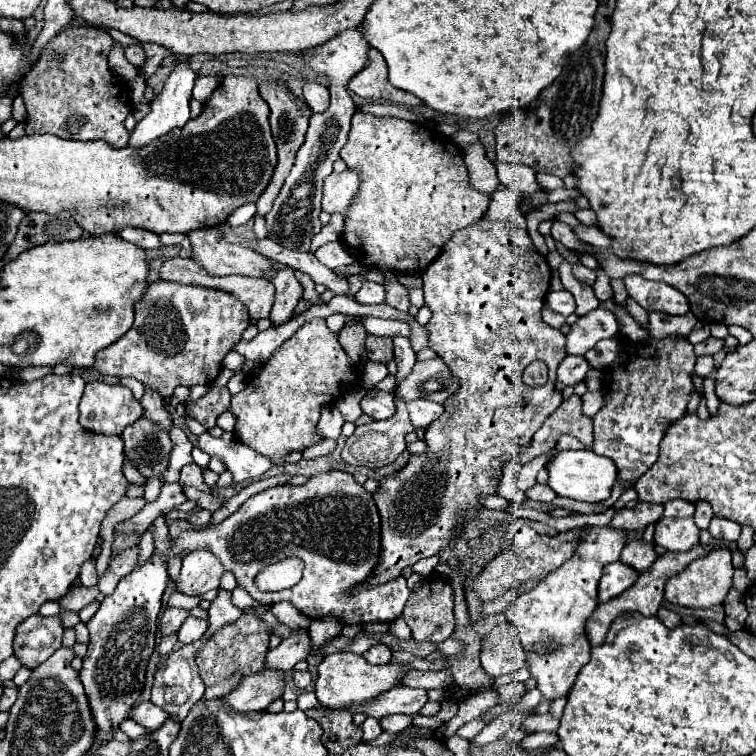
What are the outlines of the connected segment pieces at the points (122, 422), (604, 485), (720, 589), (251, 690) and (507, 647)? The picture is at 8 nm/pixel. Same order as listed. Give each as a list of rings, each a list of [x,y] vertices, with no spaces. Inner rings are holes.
[[[92,381],[80,401],[80,423],[90,431],[120,435],[124,427],[142,417],[142,405],[132,391],[122,385]]]
[[[580,449],[580,451],[562,451],[554,457],[554,461],[548,465],[548,485],[560,495],[570,497],[576,501],[586,503],[600,503],[606,501],[612,493],[612,487],[618,479],[618,469],[614,467],[612,459],[606,459],[604,455],[594,453],[592,449]]]
[[[716,547],[712,549],[708,555],[694,559],[684,571],[680,571],[678,575],[670,577],[666,581],[666,591],[664,591],[664,599],[674,603],[674,605],[682,605],[682,607],[692,607],[692,609],[706,609],[706,607],[714,607],[724,603],[728,591],[732,589],[732,575],[734,575],[734,565],[732,565],[732,553],[728,549]]]
[[[264,669],[258,675],[248,675],[244,681],[224,697],[236,711],[264,711],[274,699],[284,693],[284,673]]]
[[[508,621],[500,623],[492,627],[484,635],[484,639],[486,641],[480,651],[480,663],[488,675],[498,677],[498,675],[514,673],[520,667],[524,667],[526,655],[514,625],[510,625]]]

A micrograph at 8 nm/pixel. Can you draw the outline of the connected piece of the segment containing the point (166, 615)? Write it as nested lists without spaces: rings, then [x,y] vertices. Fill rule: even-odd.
[[[166,607],[162,617],[160,617],[160,633],[162,635],[174,635],[180,625],[184,623],[184,619],[188,617],[190,613],[184,611],[184,609],[178,609],[178,607]]]

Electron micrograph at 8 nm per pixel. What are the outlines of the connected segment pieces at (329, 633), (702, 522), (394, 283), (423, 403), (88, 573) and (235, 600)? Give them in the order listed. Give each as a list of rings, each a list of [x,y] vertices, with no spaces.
[[[314,619],[312,625],[308,627],[314,647],[324,645],[332,637],[338,637],[340,631],[342,631],[342,623],[338,623],[338,619]]]
[[[700,499],[700,501],[696,501],[696,503],[694,503],[694,507],[696,507],[696,513],[694,513],[694,521],[696,521],[696,525],[698,525],[698,527],[702,527],[702,529],[706,529],[706,527],[708,527],[708,523],[710,523],[710,519],[714,517],[710,503]]]
[[[384,271],[384,275],[386,275],[386,279],[388,279],[388,283],[386,283],[386,289],[388,289],[386,303],[392,305],[392,307],[396,307],[396,309],[400,309],[400,311],[408,311],[410,301],[408,301],[408,293],[406,293],[406,289],[398,283],[398,279],[396,279],[394,273],[390,275],[388,271]]]
[[[418,399],[408,403],[408,411],[410,411],[410,421],[414,427],[428,427],[432,421],[436,421],[442,415],[444,407],[428,399]]]
[[[88,559],[88,561],[80,567],[80,575],[78,575],[78,579],[80,579],[80,583],[86,585],[86,587],[96,585],[98,575],[96,575],[96,569],[94,569],[94,559]]]
[[[236,587],[234,591],[232,591],[232,605],[236,605],[238,609],[250,609],[250,607],[258,607],[258,603],[244,591],[244,589],[240,589],[240,587]]]

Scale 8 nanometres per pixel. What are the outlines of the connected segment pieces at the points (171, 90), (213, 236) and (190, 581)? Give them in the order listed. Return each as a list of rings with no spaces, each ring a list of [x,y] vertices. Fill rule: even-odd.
[[[178,65],[172,75],[166,79],[166,85],[164,89],[152,99],[150,103],[150,113],[136,123],[136,127],[132,129],[130,133],[130,141],[128,141],[128,147],[132,149],[142,149],[146,147],[148,143],[152,143],[154,139],[170,133],[172,129],[178,129],[178,127],[184,127],[186,121],[190,119],[190,97],[192,97],[192,87],[194,87],[194,79],[196,79],[196,73],[188,67],[188,65]]]
[[[218,227],[194,229],[188,233],[192,243],[192,255],[198,265],[208,275],[228,277],[228,275],[248,275],[262,277],[270,269],[270,261],[242,243],[230,243],[218,237]]]
[[[192,551],[182,559],[176,589],[184,595],[200,597],[210,589],[218,589],[222,573],[222,563],[214,555],[210,555],[210,551]]]

